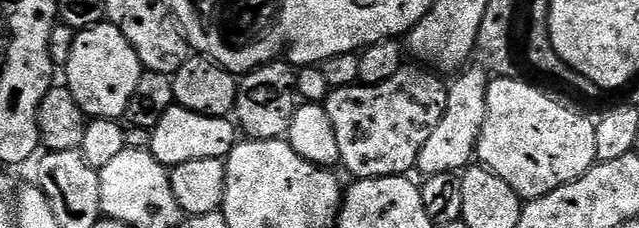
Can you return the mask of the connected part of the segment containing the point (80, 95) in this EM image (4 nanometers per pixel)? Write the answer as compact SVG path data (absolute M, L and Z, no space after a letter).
M101 23L77 32L70 51L70 63L66 66L66 86L88 119L101 117L115 121L124 117L141 72L138 55L134 47L130 47L126 35L122 35L118 27Z

